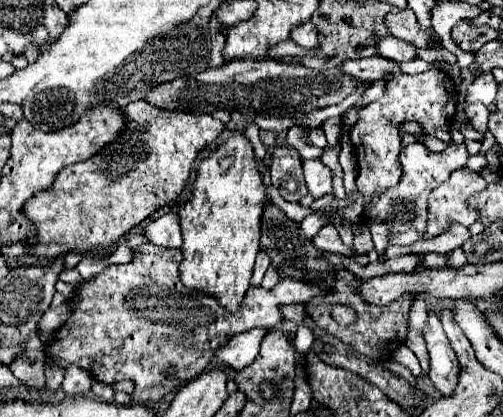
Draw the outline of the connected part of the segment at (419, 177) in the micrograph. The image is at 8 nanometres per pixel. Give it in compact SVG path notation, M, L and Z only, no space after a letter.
M409 143L407 147L401 149L401 165L403 165L403 175L397 187L387 189L385 193L377 193L371 201L371 205L365 211L365 219L371 221L373 217L381 217L389 221L391 233L389 233L389 243L393 245L411 245L417 239L423 239L425 233L425 223L427 223L427 199L429 193L447 181L449 173L453 169L459 169L467 163L469 153L465 145L449 145L443 153L433 153L429 151L423 143Z

